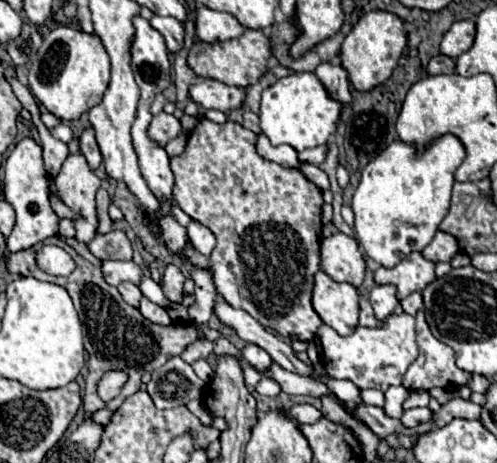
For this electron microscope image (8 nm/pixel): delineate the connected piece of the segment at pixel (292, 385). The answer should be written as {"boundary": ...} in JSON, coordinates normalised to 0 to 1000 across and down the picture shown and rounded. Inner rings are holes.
{"boundary":[[[547,786],[547,795],[531,808],[539,816],[551,816],[571,847],[579,851],[624,851],[624,855],[648,855],[648,851],[664,851],[660,838],[652,838],[652,829],[644,829],[640,821],[628,816],[612,816],[596,803],[579,803],[571,795],[563,795],[559,786]]]}

